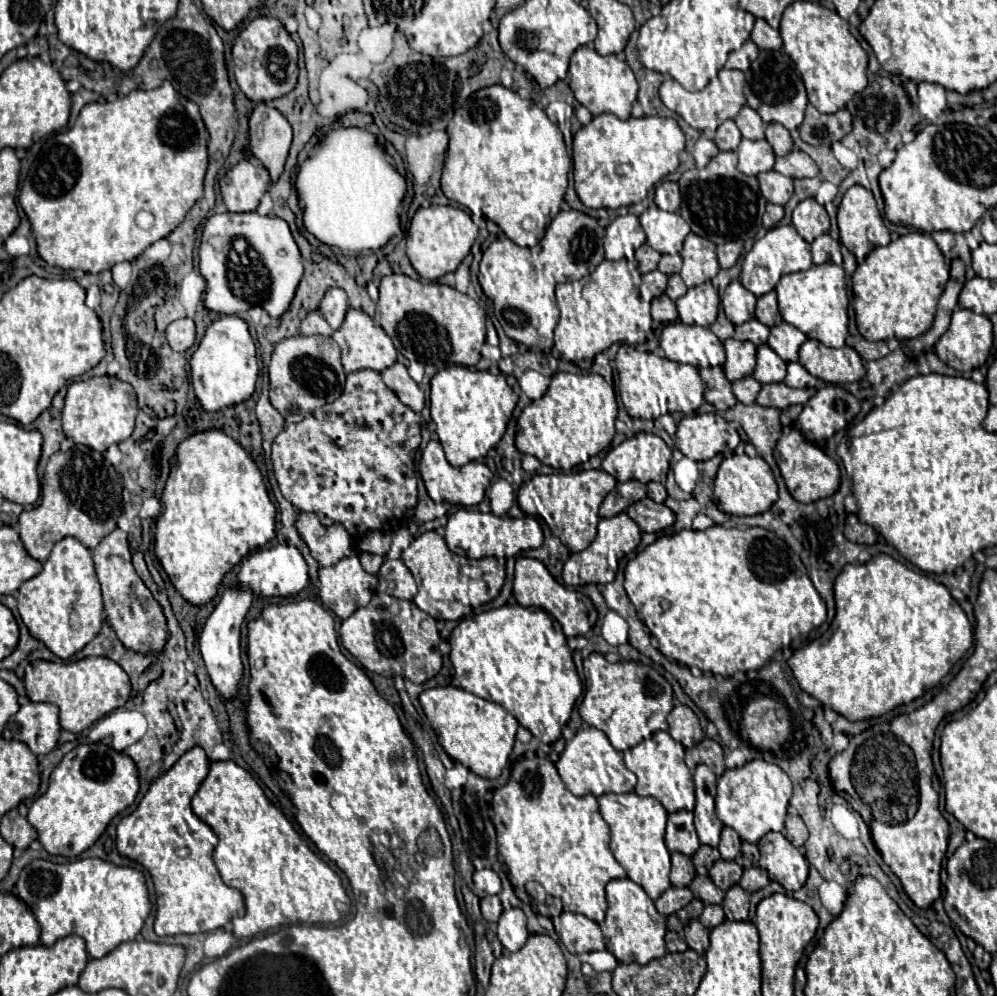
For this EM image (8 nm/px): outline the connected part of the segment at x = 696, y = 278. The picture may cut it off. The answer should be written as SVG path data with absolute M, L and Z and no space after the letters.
M688 234L680 256L684 260L680 276L688 288L694 288L704 284L706 280L712 280L720 270L718 258L716 258L716 246L702 236Z

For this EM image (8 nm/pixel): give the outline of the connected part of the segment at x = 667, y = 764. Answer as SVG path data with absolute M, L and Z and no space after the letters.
M656 732L650 740L636 744L624 752L624 762L630 772L636 774L636 794L656 798L668 812L694 808L694 780L684 762L685 748L668 732Z

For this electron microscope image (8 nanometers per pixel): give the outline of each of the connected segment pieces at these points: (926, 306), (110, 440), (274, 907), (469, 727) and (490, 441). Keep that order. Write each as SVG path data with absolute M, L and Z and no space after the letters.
M910 232L906 236L900 236L898 240L892 240L888 246L874 248L864 264L856 268L852 275L852 290L854 290L854 312L856 312L856 326L860 334L866 340L910 340L918 338L924 332L932 328L934 312L938 298L944 292L944 286L950 278L949 265L944 260L942 252L938 250L936 242L930 238L930 234L922 232Z
M112 376L88 378L82 382L72 382L68 386L66 406L62 410L62 426L64 434L76 444L84 444L88 448L94 448L96 452L104 452L108 450L108 446L118 444L132 434L136 412L136 394L130 384Z
M232 760L210 764L206 780L200 784L196 796L192 798L192 810L220 838L212 858L222 880L228 886L240 890L244 896L246 914L232 918L232 932L236 938L252 938L260 932L286 924L330 924L342 920L350 912L352 902L342 888L340 876L308 848L308 844L284 818L284 814L268 802L254 778Z
M454 686L424 690L420 694L420 704L438 736L440 746L452 760L464 764L468 770L482 778L494 780L502 774L508 764L508 756L514 748L518 730L518 722L510 712L506 712L500 704L482 700Z
M450 366L444 368L440 372L436 372L436 376L432 378L432 394L430 394L430 412L432 412L432 420L436 424L436 434L438 440L446 452L446 460L452 466L464 466L472 460L478 460L482 456L486 456L486 452L490 448L494 448L500 438L506 432L506 424L512 416L512 410L516 406L518 396L512 392L512 388L506 384L506 378L502 374L494 376L490 372L480 372L480 370L470 370L466 366Z

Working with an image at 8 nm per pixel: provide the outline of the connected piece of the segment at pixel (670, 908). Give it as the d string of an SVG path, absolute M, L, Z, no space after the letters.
M668 888L654 904L662 916L670 916L682 910L692 900L692 892L688 888Z

